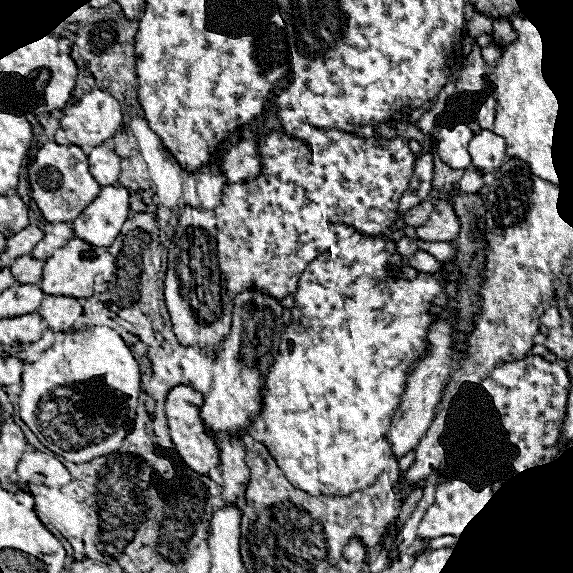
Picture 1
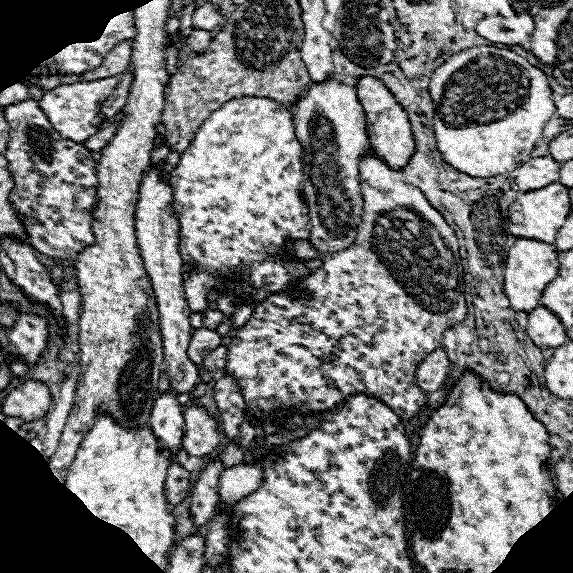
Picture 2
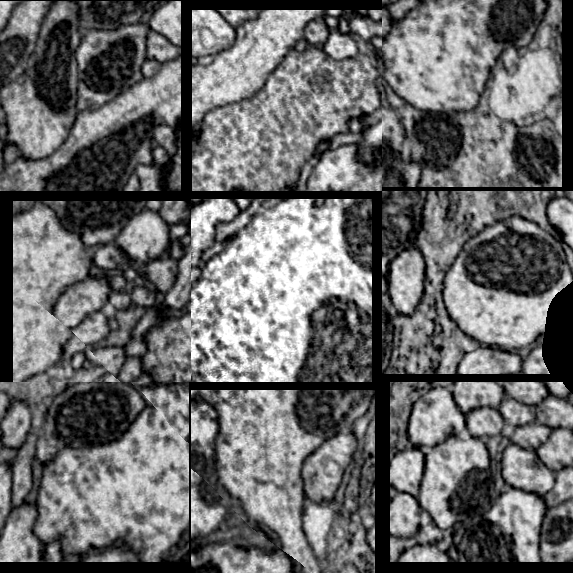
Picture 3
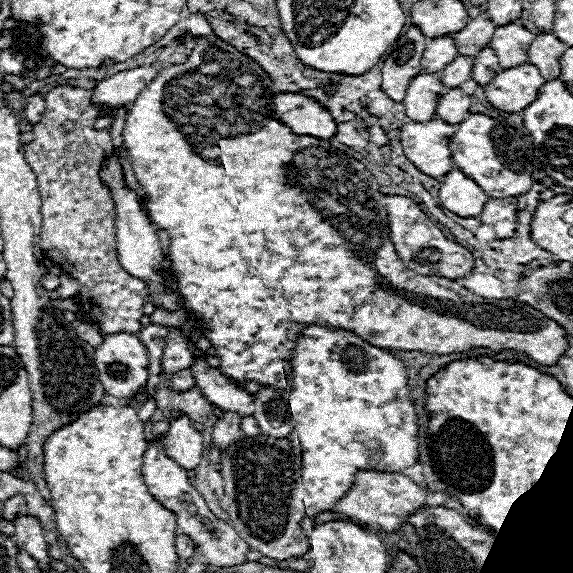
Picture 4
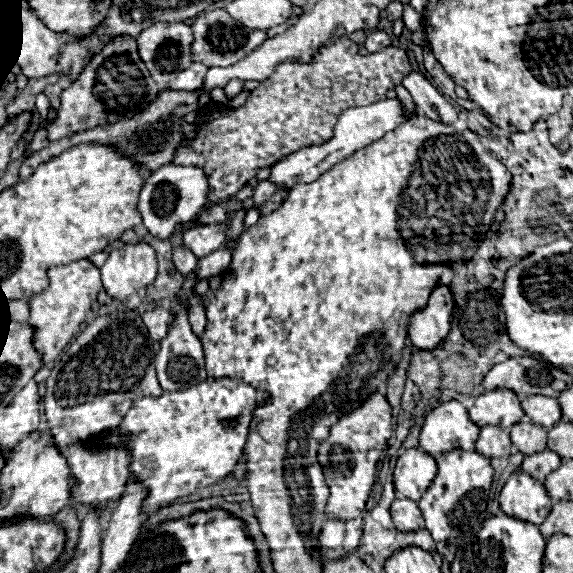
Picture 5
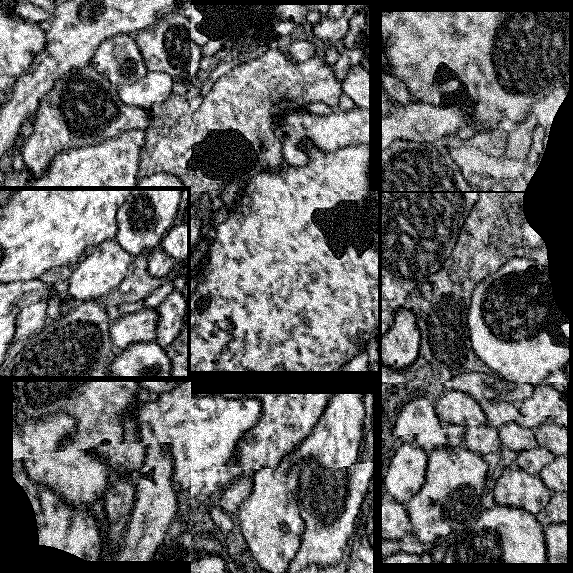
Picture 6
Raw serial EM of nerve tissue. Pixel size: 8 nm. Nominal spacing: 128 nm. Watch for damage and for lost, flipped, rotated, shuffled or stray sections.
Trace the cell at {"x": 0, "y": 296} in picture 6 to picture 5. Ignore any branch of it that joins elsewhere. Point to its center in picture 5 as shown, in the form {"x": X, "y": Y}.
{"x": 57, "y": 313}

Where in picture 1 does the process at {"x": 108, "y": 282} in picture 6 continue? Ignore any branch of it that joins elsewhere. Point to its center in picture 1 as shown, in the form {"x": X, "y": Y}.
{"x": 453, "y": 137}

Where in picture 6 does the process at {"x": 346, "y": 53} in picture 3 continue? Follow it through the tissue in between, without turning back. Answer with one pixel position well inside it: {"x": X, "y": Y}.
{"x": 302, "y": 51}

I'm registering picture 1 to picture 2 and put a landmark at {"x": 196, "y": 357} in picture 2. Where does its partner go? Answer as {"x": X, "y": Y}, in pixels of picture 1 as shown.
{"x": 437, "y": 219}

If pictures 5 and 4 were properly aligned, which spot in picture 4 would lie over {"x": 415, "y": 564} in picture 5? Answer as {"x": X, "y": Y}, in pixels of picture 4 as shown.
{"x": 547, "y": 219}

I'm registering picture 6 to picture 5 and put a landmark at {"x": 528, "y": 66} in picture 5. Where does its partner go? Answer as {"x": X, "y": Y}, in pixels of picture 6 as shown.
{"x": 499, "y": 73}

